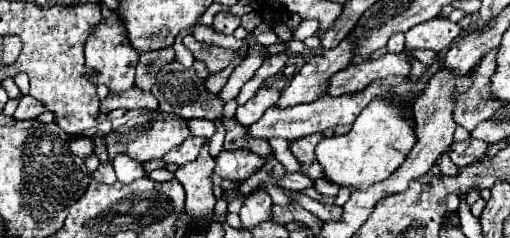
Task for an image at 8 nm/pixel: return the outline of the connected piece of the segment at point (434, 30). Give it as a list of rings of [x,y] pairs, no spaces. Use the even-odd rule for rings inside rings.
[[[443,17],[429,19],[427,23],[419,23],[419,27],[411,27],[411,31],[405,33],[405,47],[409,51],[413,49],[433,49],[433,51],[443,51],[449,47],[463,29]]]

